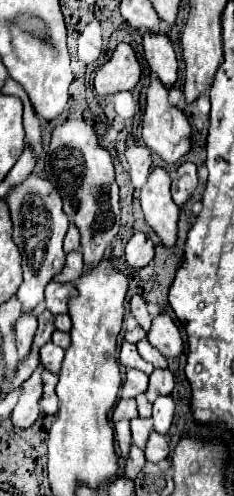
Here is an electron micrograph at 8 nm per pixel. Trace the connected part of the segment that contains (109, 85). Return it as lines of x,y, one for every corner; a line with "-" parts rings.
119,43
111,59
95,73
93,85
97,95
131,91
141,77
141,65
129,43

